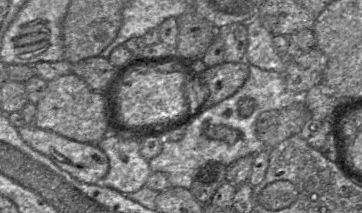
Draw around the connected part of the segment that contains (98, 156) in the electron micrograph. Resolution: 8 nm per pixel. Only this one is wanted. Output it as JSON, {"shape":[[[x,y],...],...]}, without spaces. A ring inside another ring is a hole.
{"shape":[[[33,124],[19,128],[18,133],[27,145],[48,157],[76,180],[87,184],[102,184],[101,182],[109,170],[109,160],[97,144],[74,141],[58,133],[37,128]]]}

